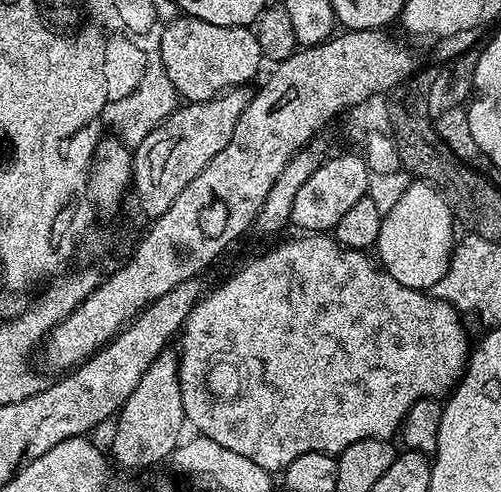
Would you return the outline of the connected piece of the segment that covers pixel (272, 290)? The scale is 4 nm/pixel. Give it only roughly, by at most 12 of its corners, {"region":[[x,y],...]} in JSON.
{"region":[[332,235],[198,300],[186,421],[284,473],[393,440],[462,313]]}

